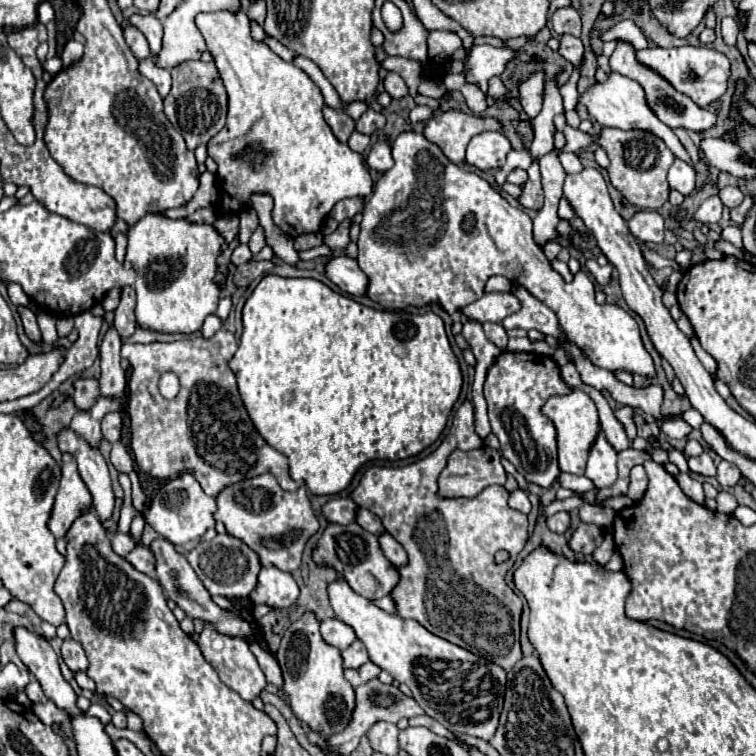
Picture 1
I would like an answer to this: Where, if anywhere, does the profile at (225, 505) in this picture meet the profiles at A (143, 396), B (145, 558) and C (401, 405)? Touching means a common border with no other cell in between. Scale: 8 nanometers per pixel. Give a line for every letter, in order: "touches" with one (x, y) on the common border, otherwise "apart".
A: touches (259, 475)
B: apart
C: touches (305, 487)

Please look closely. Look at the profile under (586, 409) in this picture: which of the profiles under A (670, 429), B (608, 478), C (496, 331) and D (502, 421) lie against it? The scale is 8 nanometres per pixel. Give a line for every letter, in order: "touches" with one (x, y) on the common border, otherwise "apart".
A: apart
B: touches (589, 452)
C: apart
D: touches (554, 425)

